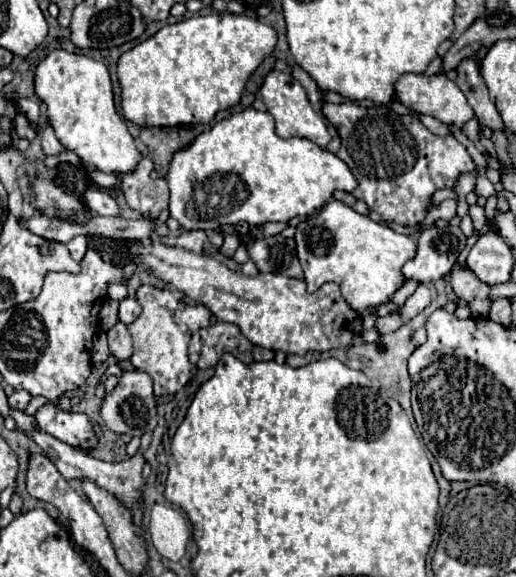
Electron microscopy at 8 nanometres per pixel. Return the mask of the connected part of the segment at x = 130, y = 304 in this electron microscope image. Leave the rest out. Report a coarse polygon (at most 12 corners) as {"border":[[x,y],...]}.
{"border":[[134,297],[120,301],[120,321],[130,325],[142,309]]}

